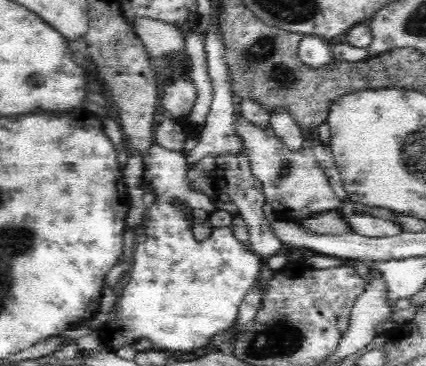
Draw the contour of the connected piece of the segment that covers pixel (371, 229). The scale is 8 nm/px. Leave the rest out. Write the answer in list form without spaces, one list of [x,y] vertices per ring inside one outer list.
[[[346,205],[340,210],[340,216],[348,229],[365,236],[389,236],[400,232],[400,226],[396,222],[374,216],[364,210],[354,210]]]

